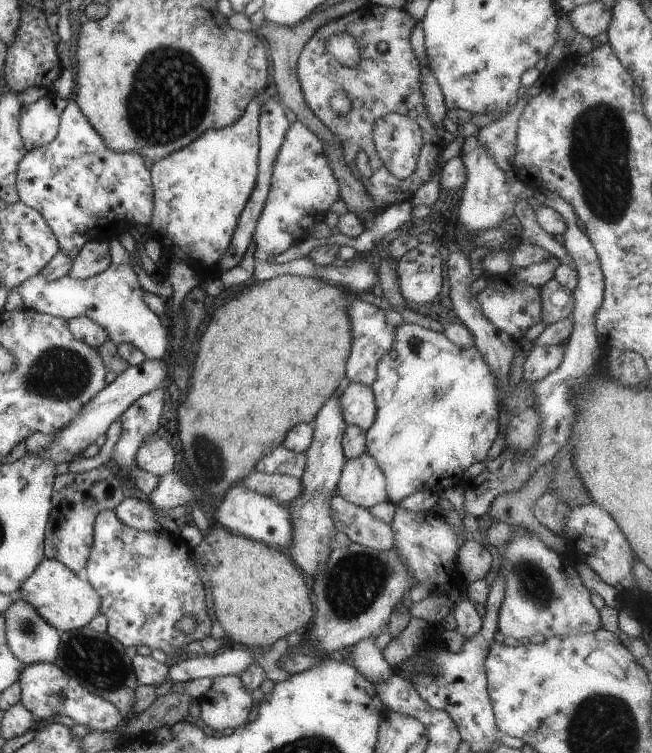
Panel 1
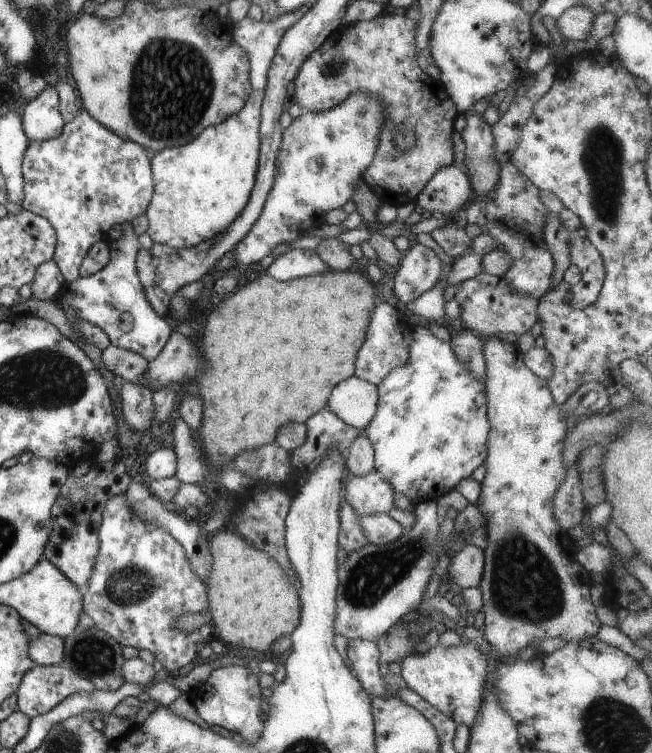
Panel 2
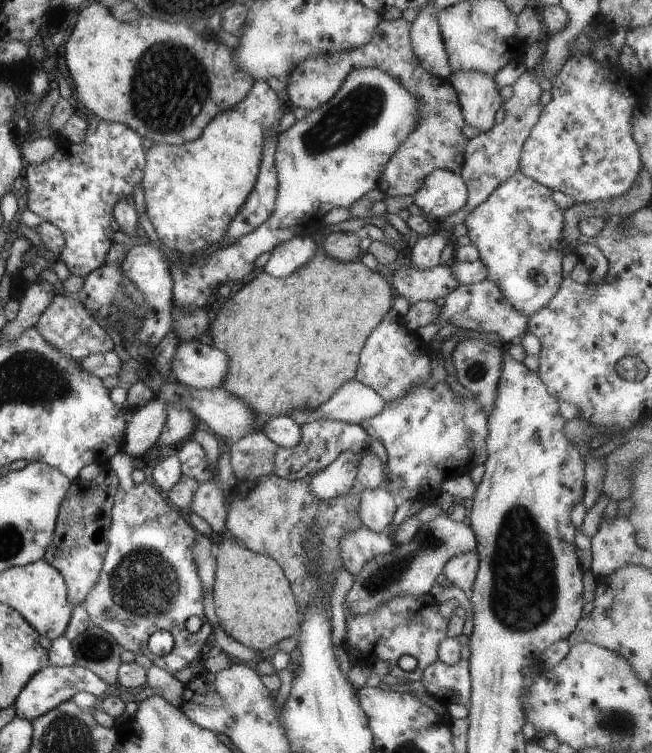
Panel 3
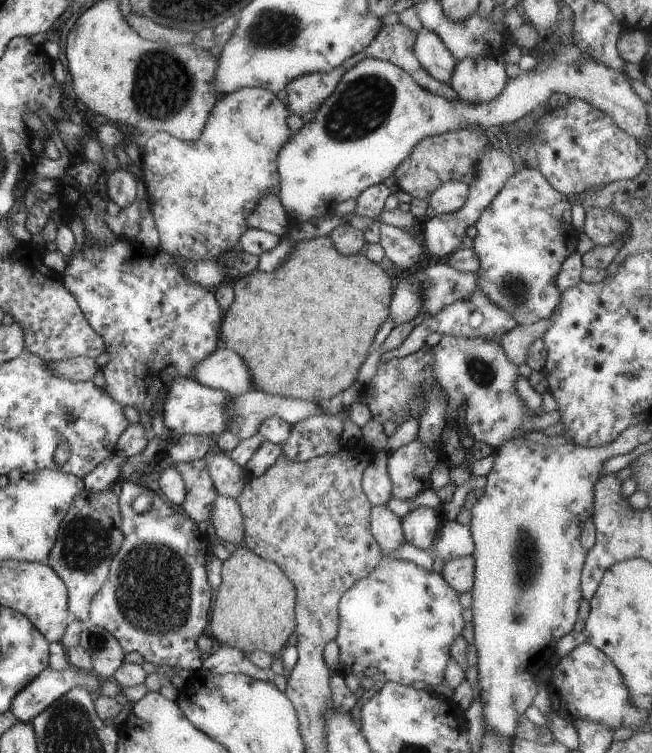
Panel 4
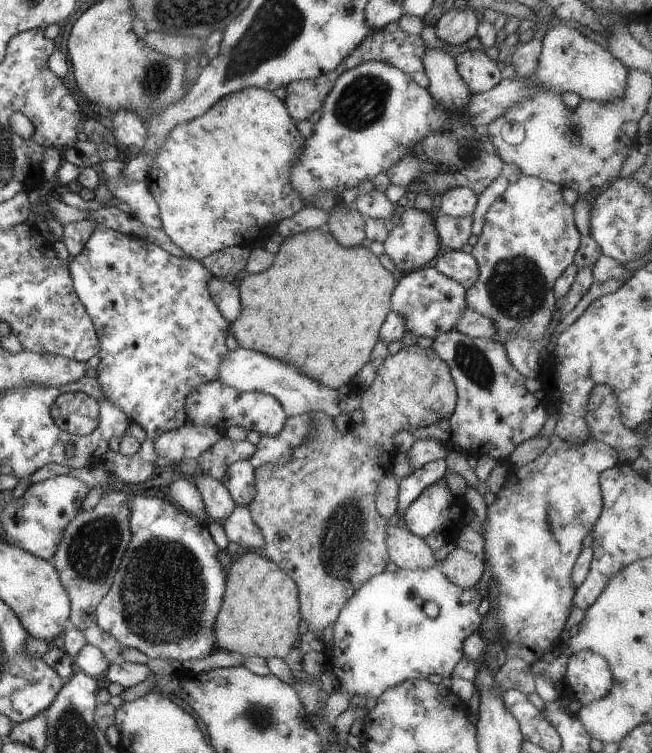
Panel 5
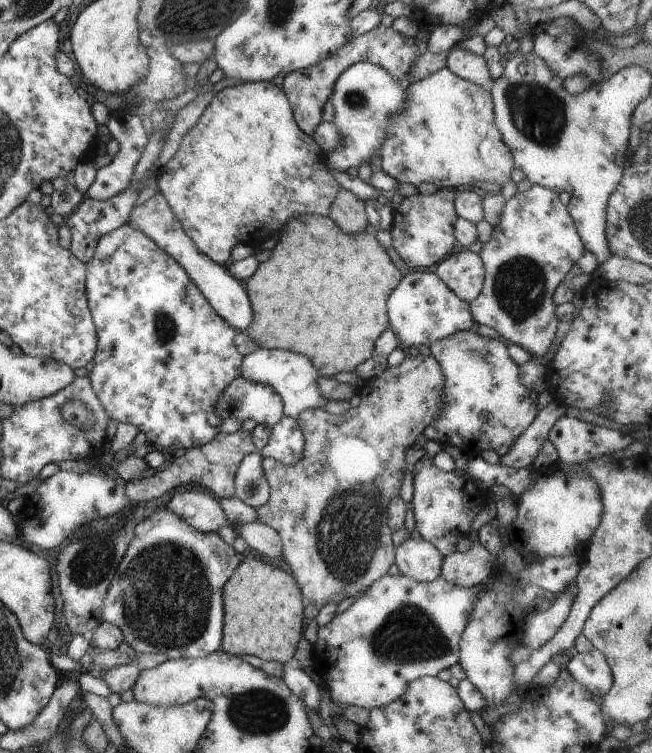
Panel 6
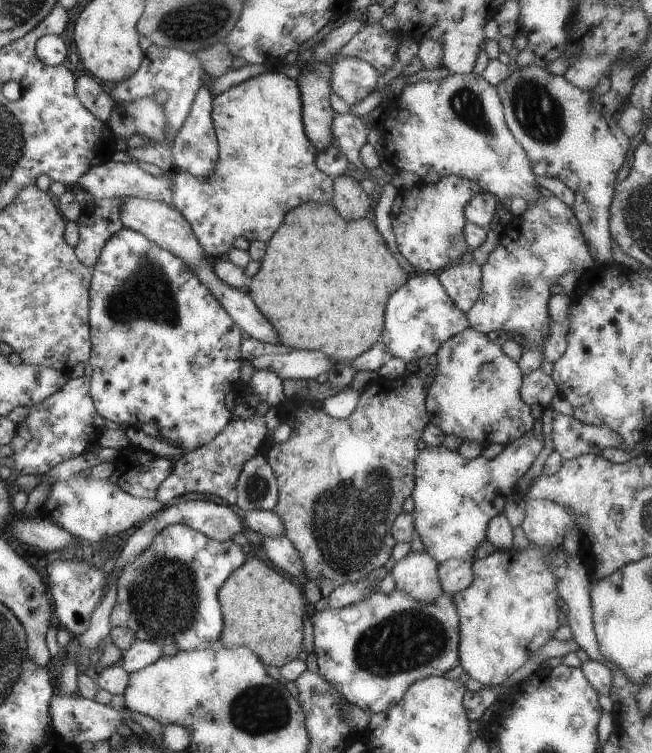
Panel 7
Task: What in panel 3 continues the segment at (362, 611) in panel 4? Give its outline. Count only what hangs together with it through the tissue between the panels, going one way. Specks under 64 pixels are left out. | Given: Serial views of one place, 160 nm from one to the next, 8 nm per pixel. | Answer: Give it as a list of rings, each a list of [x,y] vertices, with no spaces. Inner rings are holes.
[[[365,527],[342,536],[340,557],[344,570],[352,575],[361,570],[365,562],[377,555],[384,555],[393,550],[394,544],[386,532],[372,535]],[[428,593],[412,596],[396,596],[380,604],[374,611],[362,615],[345,613],[345,640],[341,647],[349,655],[354,653],[359,665],[375,661],[383,661],[388,666],[388,680],[411,682],[420,680],[422,670],[438,659],[437,647],[446,637],[447,622],[438,611],[438,603]],[[400,656],[412,656],[416,660],[416,667],[412,671],[402,671],[397,666]]]

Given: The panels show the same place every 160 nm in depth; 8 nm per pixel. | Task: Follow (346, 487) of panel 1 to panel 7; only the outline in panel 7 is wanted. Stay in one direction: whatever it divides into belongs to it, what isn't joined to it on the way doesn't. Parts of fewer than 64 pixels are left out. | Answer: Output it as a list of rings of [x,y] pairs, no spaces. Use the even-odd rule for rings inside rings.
[[[424,550],[409,551],[395,561],[390,570],[394,588],[420,603],[432,603],[442,592],[437,572],[438,562]]]

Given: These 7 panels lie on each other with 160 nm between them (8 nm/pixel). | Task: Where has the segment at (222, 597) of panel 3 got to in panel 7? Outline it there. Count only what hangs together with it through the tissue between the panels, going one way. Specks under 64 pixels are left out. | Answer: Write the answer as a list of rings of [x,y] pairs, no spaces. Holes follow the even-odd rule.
[[[247,556],[245,562],[232,570],[232,573],[225,579],[216,596],[223,619],[218,644],[228,649],[246,646],[258,656],[264,665],[277,668],[295,659],[302,648],[301,622],[303,622],[305,614],[302,591],[302,587],[297,587],[293,582],[289,582],[289,579],[281,576],[279,572],[275,572],[273,568],[269,568],[258,557]]]

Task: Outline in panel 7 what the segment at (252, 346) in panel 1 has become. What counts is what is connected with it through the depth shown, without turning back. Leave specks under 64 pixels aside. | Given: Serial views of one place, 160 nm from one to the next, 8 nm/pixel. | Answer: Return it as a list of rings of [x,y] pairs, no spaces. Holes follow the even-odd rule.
[[[309,201],[288,210],[267,240],[259,268],[246,287],[252,303],[275,328],[280,338],[278,344],[290,349],[324,352],[334,364],[349,363],[378,342],[387,297],[407,280],[407,273],[389,252],[370,215],[353,222],[339,216],[330,202]]]

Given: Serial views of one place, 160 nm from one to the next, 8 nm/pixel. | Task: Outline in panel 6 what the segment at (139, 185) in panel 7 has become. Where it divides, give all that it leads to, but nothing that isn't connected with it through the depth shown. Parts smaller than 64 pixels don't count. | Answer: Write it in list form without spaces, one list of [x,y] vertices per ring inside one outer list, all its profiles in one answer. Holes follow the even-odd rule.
[[[129,113],[123,114],[121,118],[110,118],[106,122],[105,125],[112,138],[118,140],[119,151],[117,154],[113,155],[113,159],[109,164],[96,170],[93,182],[84,192],[85,198],[104,201],[105,199],[115,196],[115,194],[120,190],[123,190],[127,184],[129,184],[134,166],[137,164],[138,158],[140,157],[143,147],[148,139],[145,129],[143,129],[141,119],[141,116]]]

